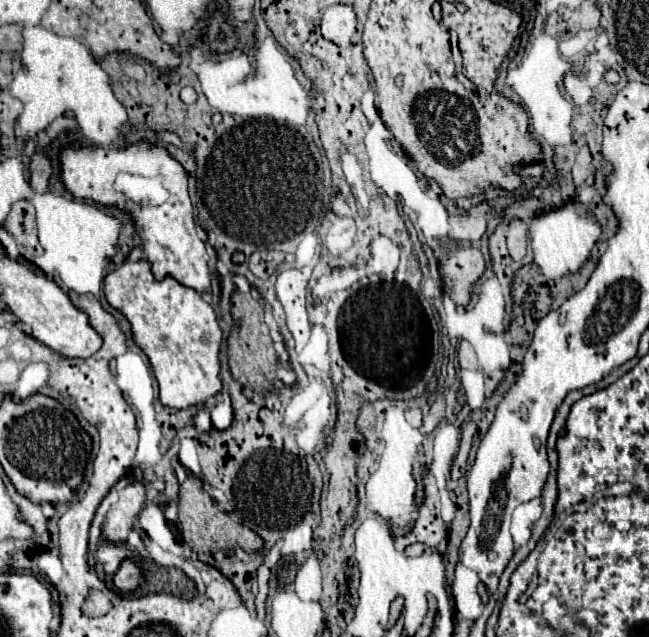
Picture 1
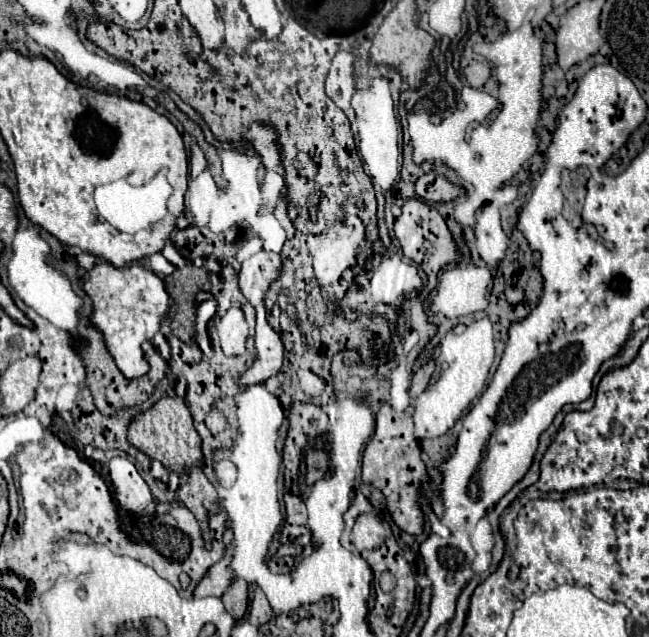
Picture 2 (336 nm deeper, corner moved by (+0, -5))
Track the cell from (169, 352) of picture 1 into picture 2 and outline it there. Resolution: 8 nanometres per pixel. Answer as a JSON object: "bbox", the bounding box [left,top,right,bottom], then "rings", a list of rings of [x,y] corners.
{"bbox":[83,262,171,378],"rings":[[[99,262],[87,272],[83,284],[93,300],[93,324],[103,332],[105,344],[117,364],[117,368],[127,378],[141,378],[149,370],[149,362],[143,354],[141,344],[153,340],[161,332],[161,320],[169,310],[171,296],[167,294],[165,282],[141,264],[131,264],[127,268],[115,268],[111,262]]]}

